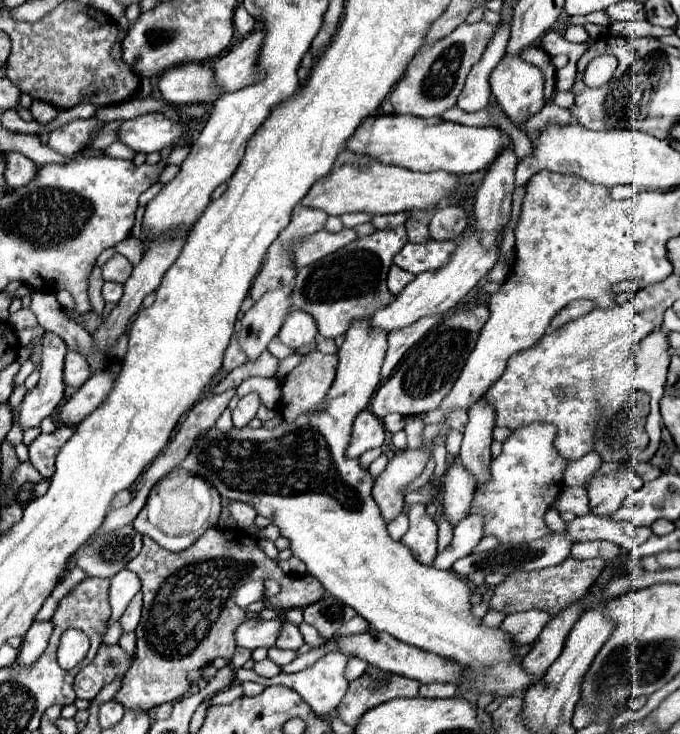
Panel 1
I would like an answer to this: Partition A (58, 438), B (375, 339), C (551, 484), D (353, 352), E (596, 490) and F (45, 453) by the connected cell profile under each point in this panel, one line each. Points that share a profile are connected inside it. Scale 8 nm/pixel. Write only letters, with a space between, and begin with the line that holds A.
A F
B D
C
E

